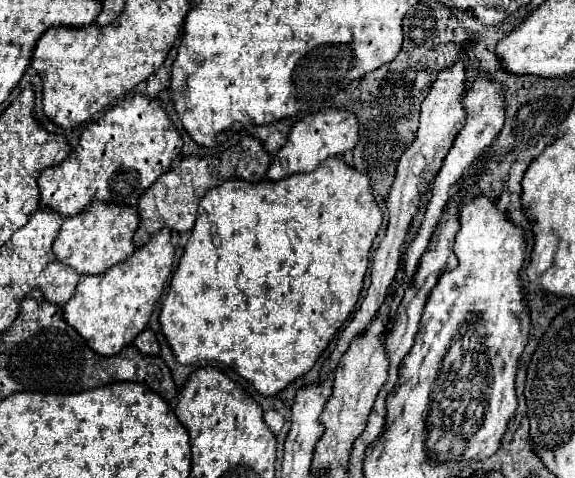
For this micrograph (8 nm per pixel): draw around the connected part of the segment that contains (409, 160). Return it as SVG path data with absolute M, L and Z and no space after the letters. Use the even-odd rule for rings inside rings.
M457 59L457 63L453 63L451 67L445 67L443 71L439 71L437 81L431 85L423 105L421 105L421 117L419 117L419 131L417 131L417 139L411 143L411 147L403 153L399 167L397 167L397 175L395 175L395 183L389 191L389 199L387 199L387 209L389 209L389 227L387 233L379 245L379 249L375 251L373 257L373 271L371 271L371 285L367 289L367 297L363 299L361 307L357 309L355 317L349 321L349 325L343 329L339 341L337 341L337 349L345 351L351 343L353 337L357 337L375 317L375 313L379 311L381 303L385 301L387 289L395 277L399 259L401 259L401 247L405 243L405 235L407 235L407 227L411 225L411 219L415 215L415 207L419 207L419 195L423 195L423 187L427 187L427 183L431 183L431 175L437 175L447 151L453 145L455 135L459 133L459 129L465 123L465 107L463 107L463 97L467 93L465 87L467 81L467 59Z

